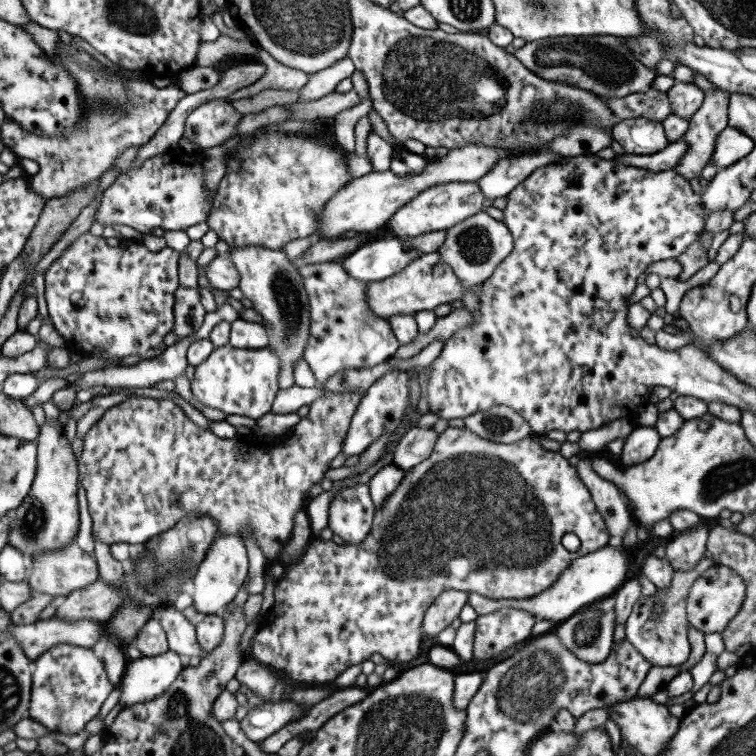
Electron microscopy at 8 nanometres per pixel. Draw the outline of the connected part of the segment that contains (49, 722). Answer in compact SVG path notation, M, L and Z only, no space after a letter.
M59 644L42 652L33 661L28 716L50 732L75 734L83 730L114 689L107 679L103 661L97 659L90 648Z

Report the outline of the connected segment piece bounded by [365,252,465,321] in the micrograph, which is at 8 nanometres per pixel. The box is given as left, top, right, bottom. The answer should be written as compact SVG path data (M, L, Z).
M430 252L415 257L405 268L383 280L369 281L365 287L365 302L375 316L388 321L395 314L414 315L416 311L432 311L439 304L461 300L462 292L465 292L465 288L453 270L443 264L437 252Z

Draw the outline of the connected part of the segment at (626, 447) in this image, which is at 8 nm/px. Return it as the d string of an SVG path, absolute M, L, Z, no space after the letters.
M634 424L624 439L622 452L617 458L618 465L627 468L646 462L657 451L660 441L653 427Z

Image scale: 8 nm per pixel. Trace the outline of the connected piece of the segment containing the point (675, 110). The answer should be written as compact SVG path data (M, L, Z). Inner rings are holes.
M675 80L671 88L666 92L671 113L687 120L699 106L703 99L704 92L694 83L685 83Z

